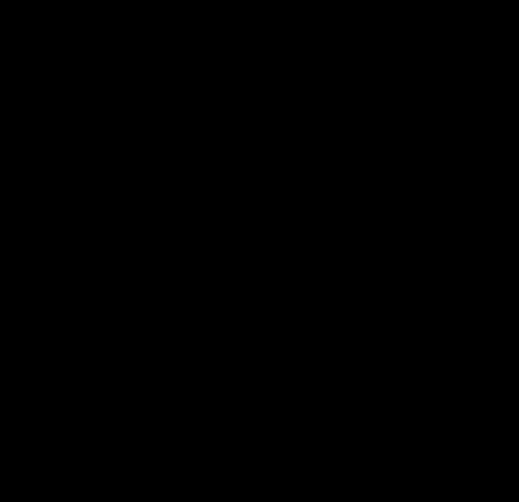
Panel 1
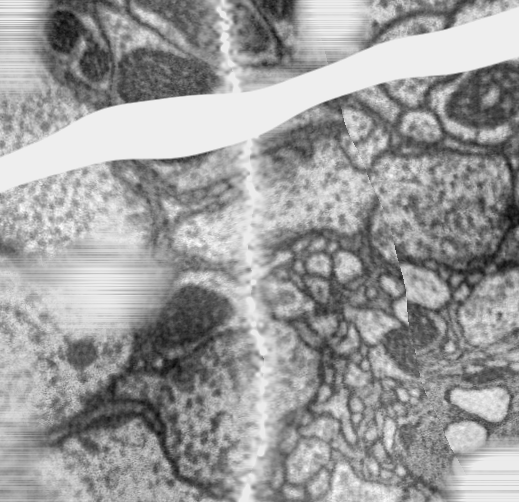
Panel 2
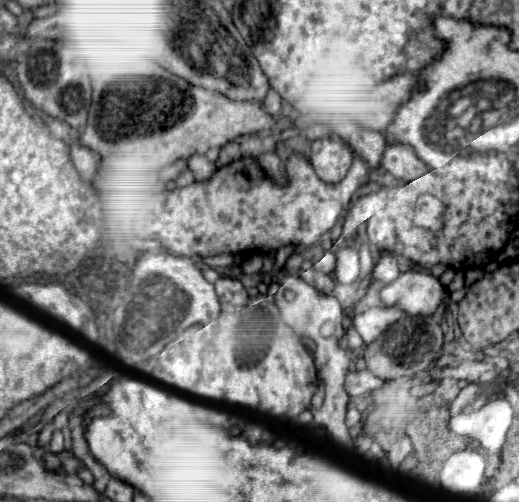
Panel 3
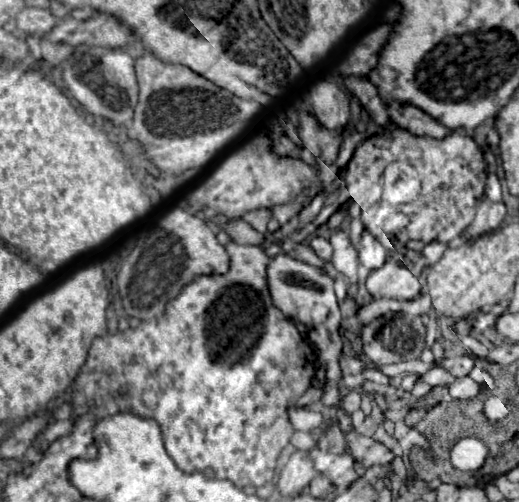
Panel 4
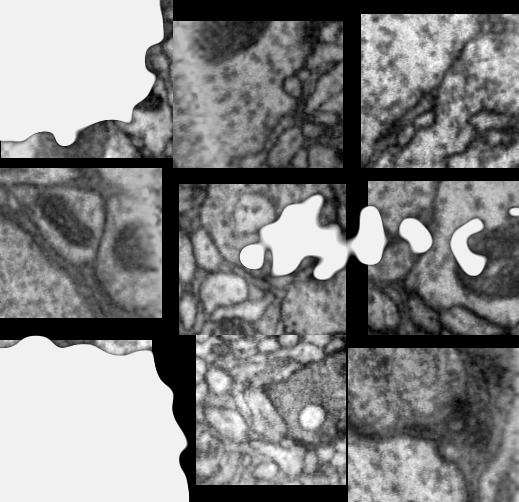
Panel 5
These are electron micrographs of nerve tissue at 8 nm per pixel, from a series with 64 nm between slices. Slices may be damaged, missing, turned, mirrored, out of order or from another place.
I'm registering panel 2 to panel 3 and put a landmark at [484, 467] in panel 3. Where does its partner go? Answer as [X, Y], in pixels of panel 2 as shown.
[485, 434]

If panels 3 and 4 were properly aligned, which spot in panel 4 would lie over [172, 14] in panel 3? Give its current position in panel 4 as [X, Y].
[200, 4]

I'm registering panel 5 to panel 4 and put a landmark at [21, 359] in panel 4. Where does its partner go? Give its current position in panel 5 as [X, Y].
[392, 56]

